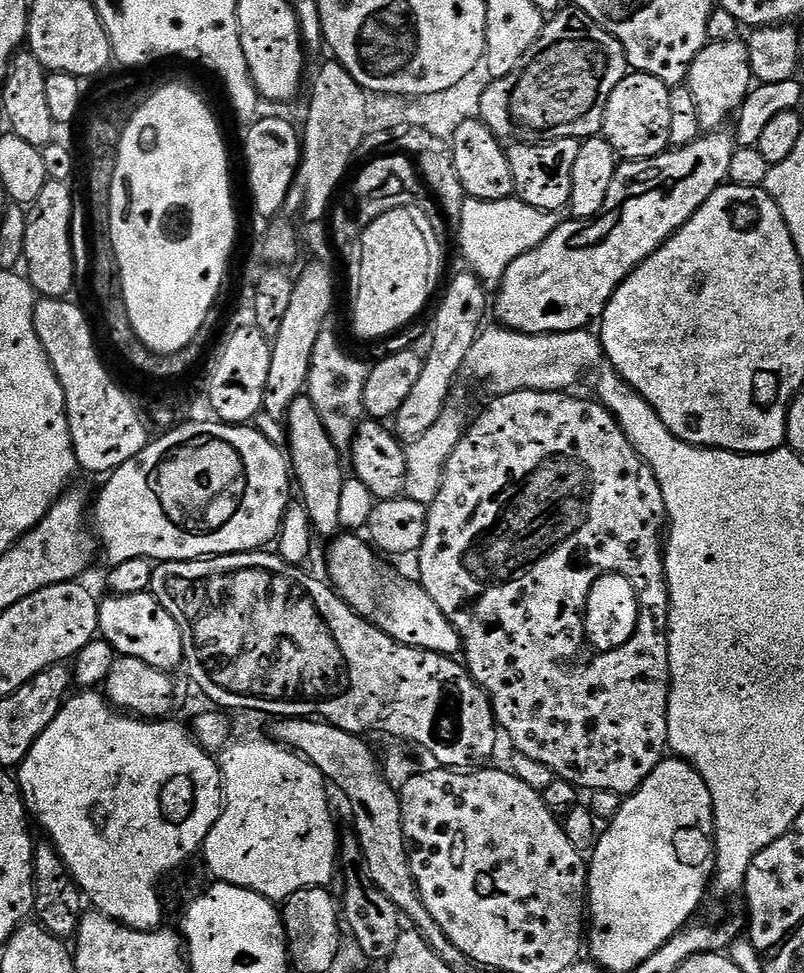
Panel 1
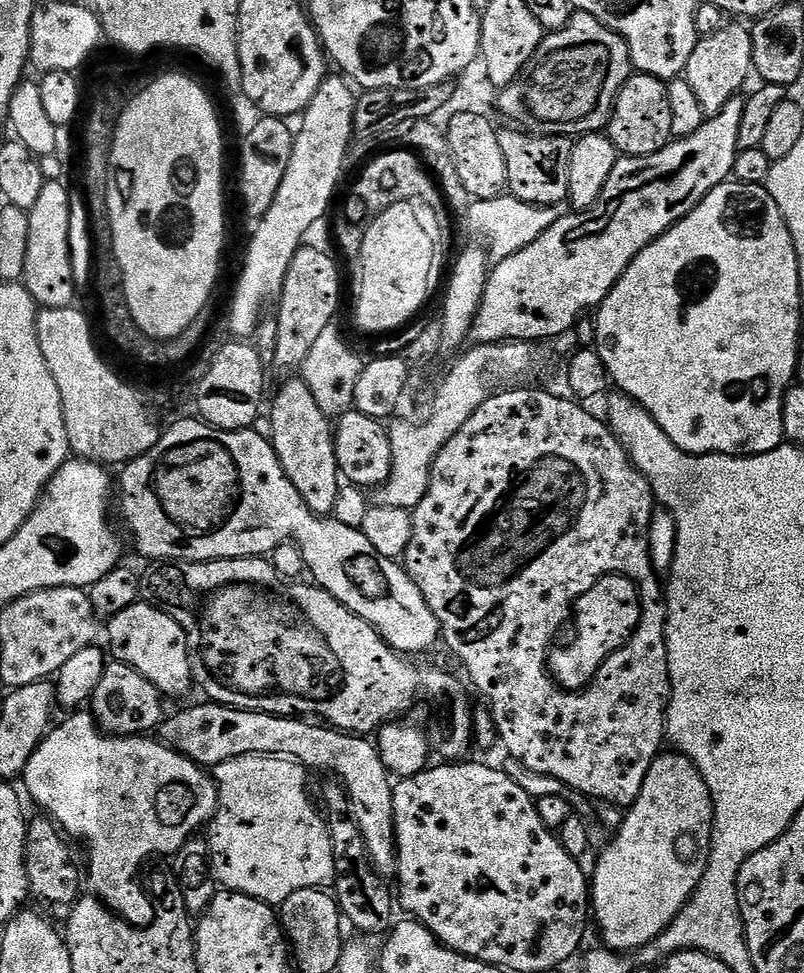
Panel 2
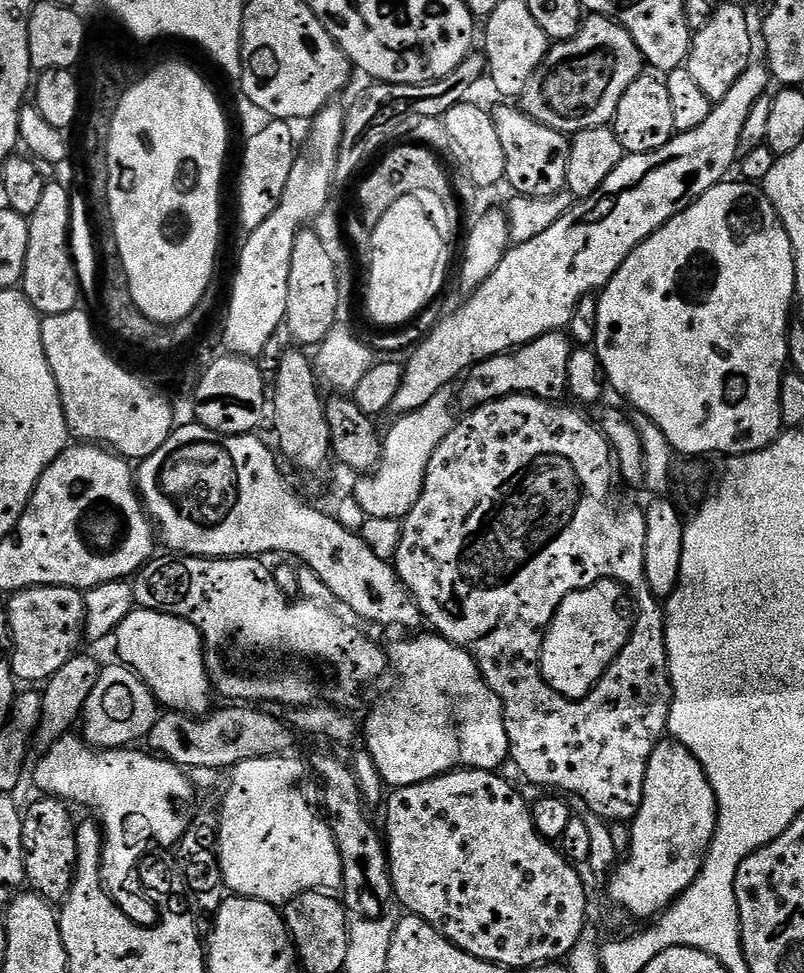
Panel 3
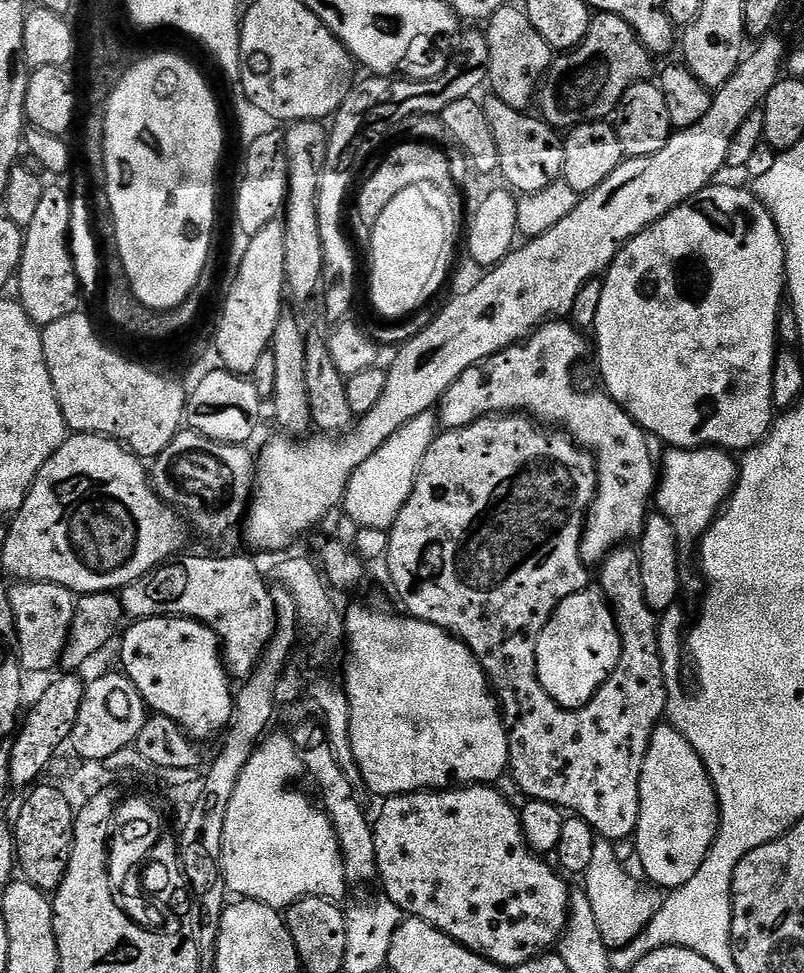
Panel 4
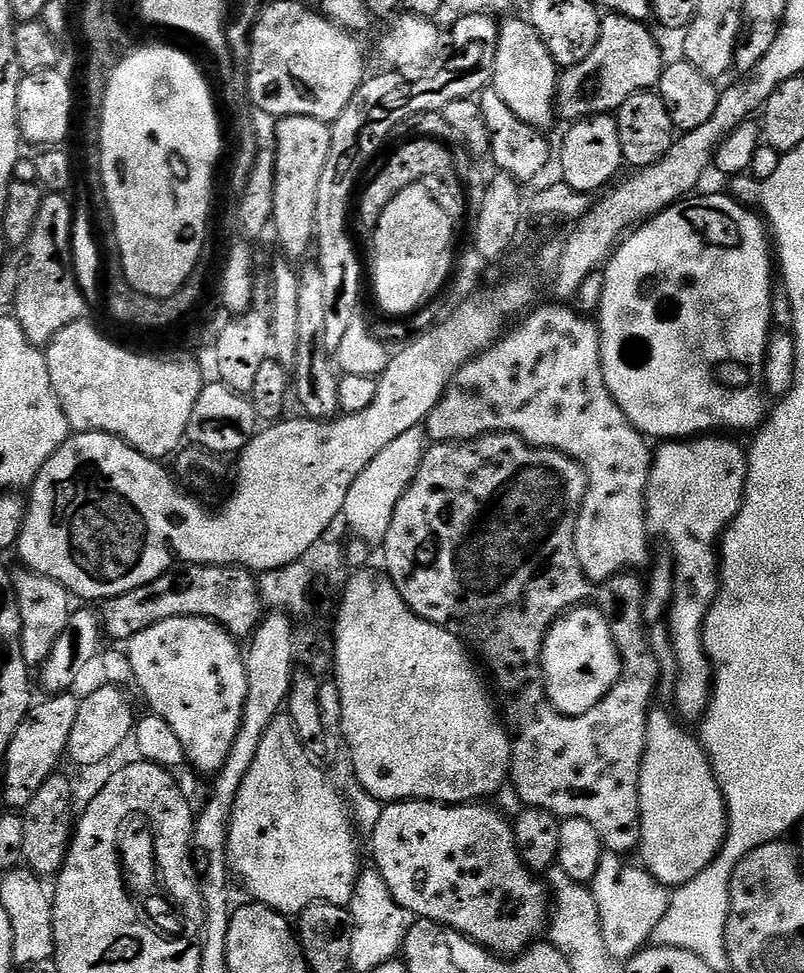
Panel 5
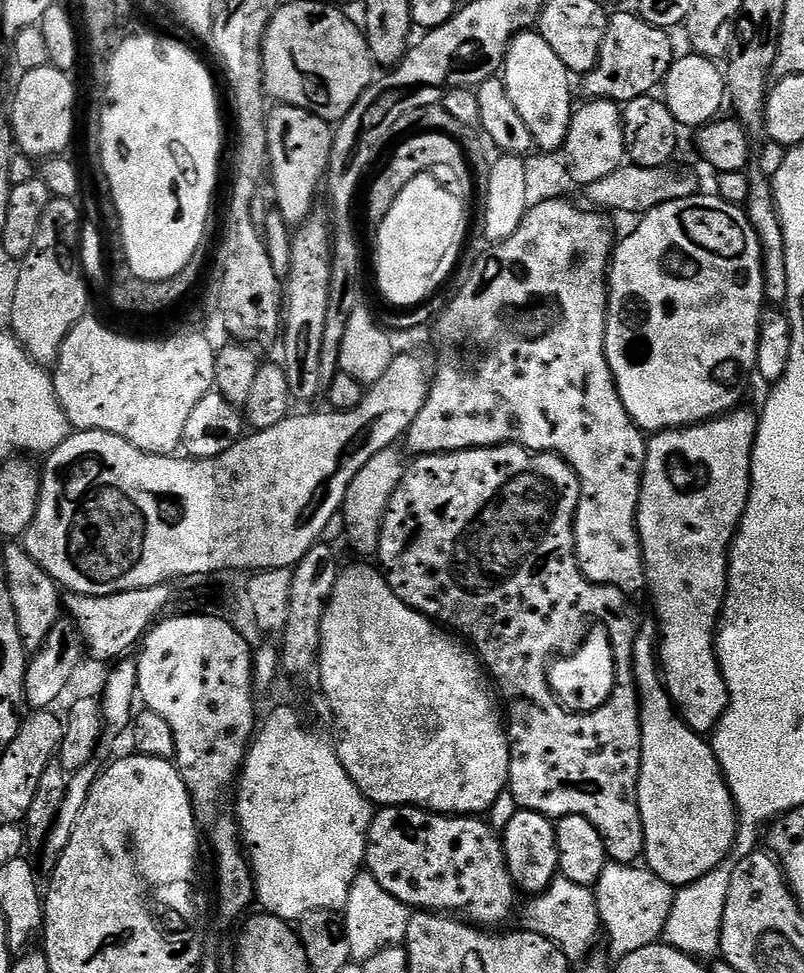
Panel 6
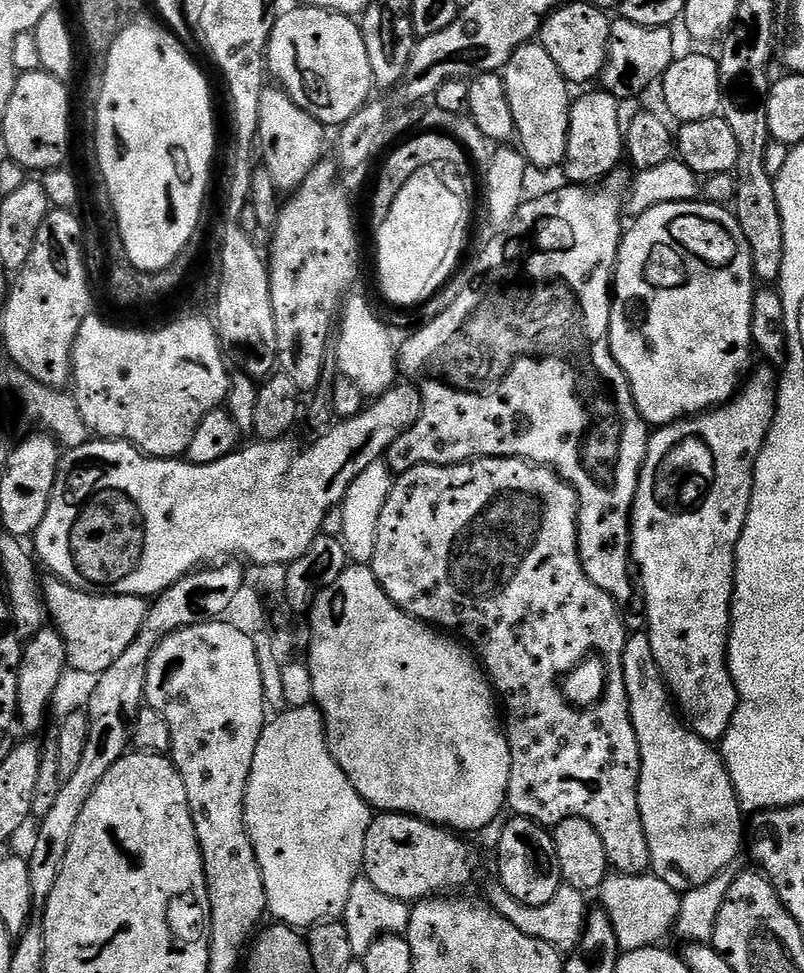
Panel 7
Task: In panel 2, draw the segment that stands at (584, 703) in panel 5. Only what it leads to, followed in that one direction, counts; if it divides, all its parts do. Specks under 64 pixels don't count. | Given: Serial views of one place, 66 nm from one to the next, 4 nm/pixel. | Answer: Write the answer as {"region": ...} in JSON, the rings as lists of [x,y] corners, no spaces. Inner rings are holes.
{"region":[[[604,576],[589,585],[574,605],[572,642],[566,646],[559,645],[549,653],[548,667],[553,680],[568,691],[587,687],[608,657],[628,644],[640,618],[640,595],[636,584],[627,576]]]}

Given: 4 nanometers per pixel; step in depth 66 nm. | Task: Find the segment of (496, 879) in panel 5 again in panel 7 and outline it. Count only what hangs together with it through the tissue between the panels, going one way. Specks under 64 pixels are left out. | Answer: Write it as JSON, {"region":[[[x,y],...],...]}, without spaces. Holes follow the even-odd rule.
{"region":[[[386,812],[377,815],[366,834],[364,847],[363,875],[367,876],[382,894],[390,894],[390,898],[398,898],[405,902],[419,902],[437,894],[456,894],[459,888],[464,888],[476,876],[476,852],[467,844],[463,835],[447,828],[440,828],[420,820],[416,816],[404,816],[401,812]]]}

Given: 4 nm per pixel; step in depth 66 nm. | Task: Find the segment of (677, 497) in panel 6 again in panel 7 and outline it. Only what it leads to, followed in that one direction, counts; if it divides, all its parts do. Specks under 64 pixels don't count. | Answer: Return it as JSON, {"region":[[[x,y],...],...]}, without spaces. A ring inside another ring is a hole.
{"region":[[[764,368],[758,369],[752,377],[750,376],[728,403],[701,415],[677,420],[675,424],[657,427],[649,435],[648,449],[644,455],[644,464],[640,467],[638,490],[632,503],[630,521],[630,560],[634,565],[635,575],[638,577],[639,595],[640,592],[644,595],[644,616],[648,619],[648,625],[646,625],[648,645],[652,648],[656,665],[660,667],[660,674],[664,677],[671,699],[684,723],[713,746],[723,741],[738,706],[738,690],[734,686],[728,669],[728,630],[732,627],[732,585],[736,583],[736,547],[742,530],[746,526],[746,518],[750,510],[752,475],[756,469],[756,459],[764,445],[765,437],[768,436],[768,427],[772,424],[772,414],[776,403],[777,385],[774,383],[774,376],[771,376]]]}

